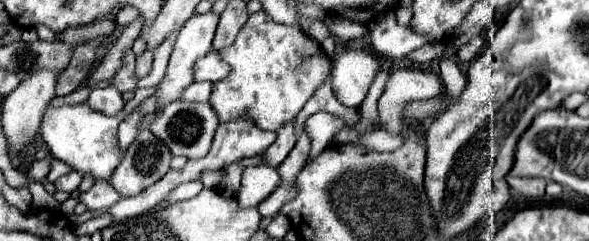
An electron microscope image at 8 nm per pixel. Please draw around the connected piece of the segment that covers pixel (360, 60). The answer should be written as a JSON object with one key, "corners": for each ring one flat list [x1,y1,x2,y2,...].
{"corners":[[355,49,337,53,333,63,333,93,345,107,359,107,379,71,379,61]]}

